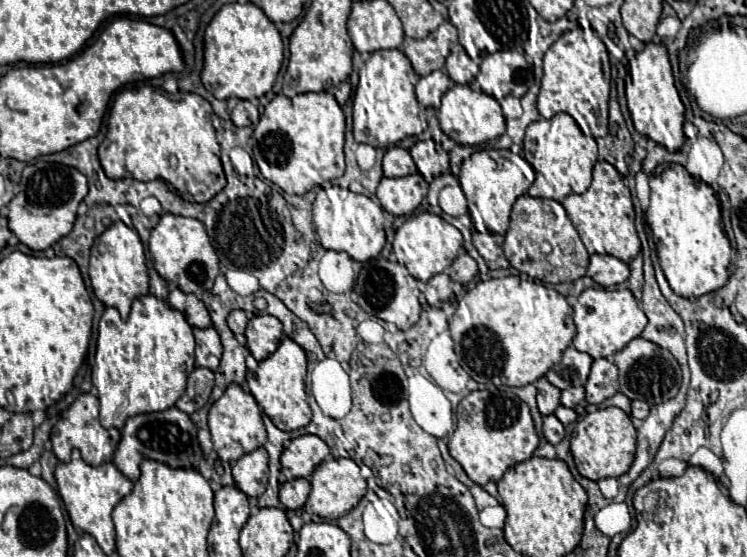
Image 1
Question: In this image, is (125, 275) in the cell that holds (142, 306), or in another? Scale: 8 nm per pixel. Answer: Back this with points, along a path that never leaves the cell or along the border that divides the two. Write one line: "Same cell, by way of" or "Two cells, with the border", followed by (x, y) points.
Two cells, with the border (106, 307), (114, 307), (120, 313), (120, 316), (124, 320), (127, 320), (133, 301), (137, 297), (148, 295), (150, 292)

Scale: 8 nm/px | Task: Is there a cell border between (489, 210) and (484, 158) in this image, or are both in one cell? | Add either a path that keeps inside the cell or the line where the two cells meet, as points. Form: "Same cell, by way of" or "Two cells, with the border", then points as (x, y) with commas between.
Same cell, by way of (488, 209)

